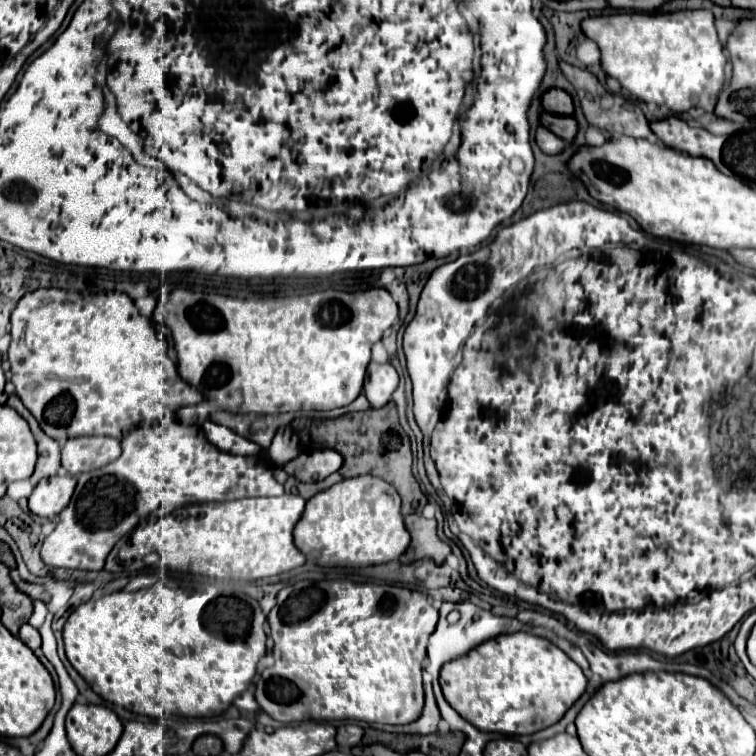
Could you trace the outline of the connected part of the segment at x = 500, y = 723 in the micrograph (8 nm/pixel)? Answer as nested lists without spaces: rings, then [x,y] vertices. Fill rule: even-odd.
[[[529,633],[499,635],[441,667],[441,689],[471,725],[505,735],[533,735],[557,723],[583,695],[587,679],[557,645]]]

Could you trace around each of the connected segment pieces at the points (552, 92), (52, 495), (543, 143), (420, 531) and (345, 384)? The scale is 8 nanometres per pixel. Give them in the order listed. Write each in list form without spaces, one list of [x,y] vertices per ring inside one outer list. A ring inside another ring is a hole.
[[[549,89],[541,95],[541,105],[545,111],[553,111],[557,115],[573,115],[573,101],[569,93],[561,89]]]
[[[71,475],[41,479],[29,497],[29,511],[45,519],[57,517],[70,502],[76,485],[77,479]]]
[[[537,127],[537,131],[535,131],[535,141],[537,141],[537,145],[539,145],[539,149],[543,151],[543,153],[547,153],[547,155],[555,155],[555,153],[559,153],[561,149],[563,149],[563,139],[559,139],[557,135],[553,135],[549,129],[545,129],[545,127]]]
[[[413,513],[413,515],[405,517],[405,527],[411,533],[411,545],[401,557],[403,563],[411,563],[417,559],[429,557],[441,565],[445,561],[445,557],[451,553],[449,545],[437,537],[435,519],[429,521],[429,519],[423,519]]]
[[[381,287],[357,293],[329,289],[309,295],[262,295],[246,299],[175,289],[169,301],[163,303],[161,299],[156,305],[152,321],[171,329],[179,375],[205,397],[203,405],[181,409],[177,413],[179,421],[185,425],[201,425],[215,411],[271,415],[287,411],[329,411],[349,405],[361,393],[365,369],[371,359],[371,345],[397,321],[397,303]]]

